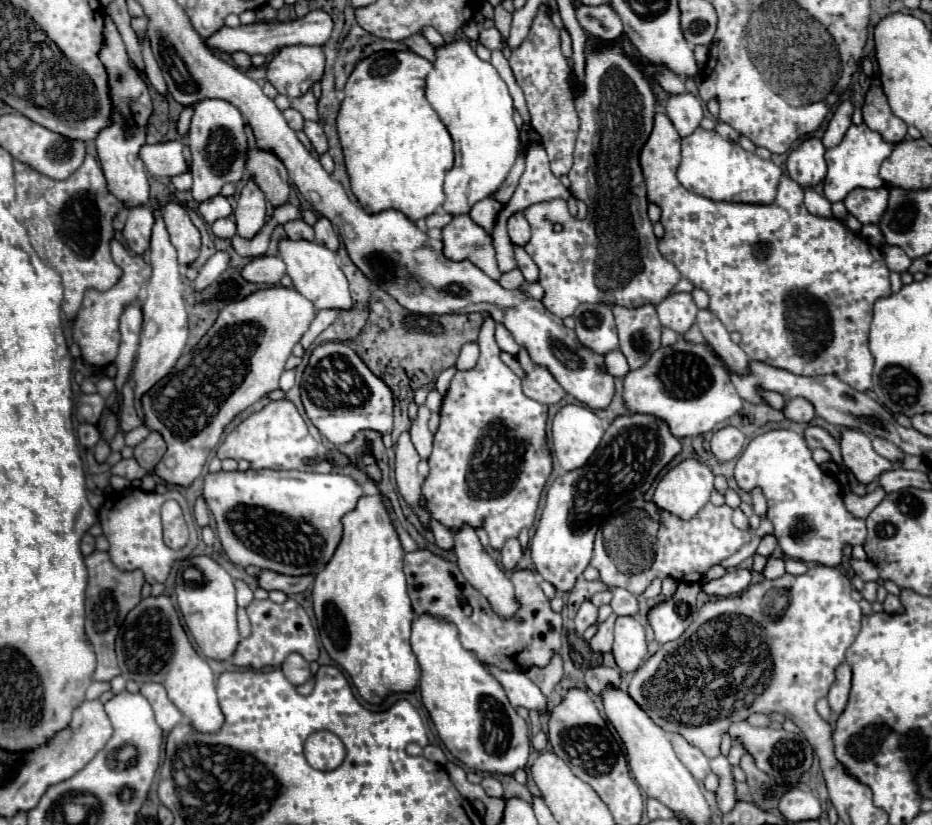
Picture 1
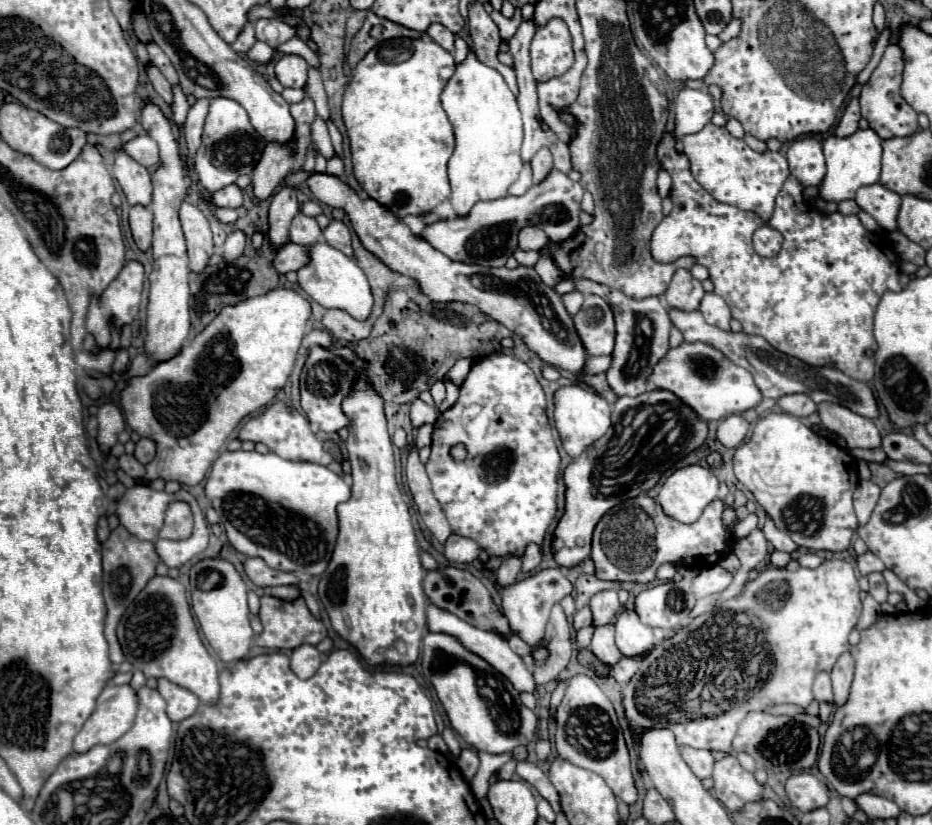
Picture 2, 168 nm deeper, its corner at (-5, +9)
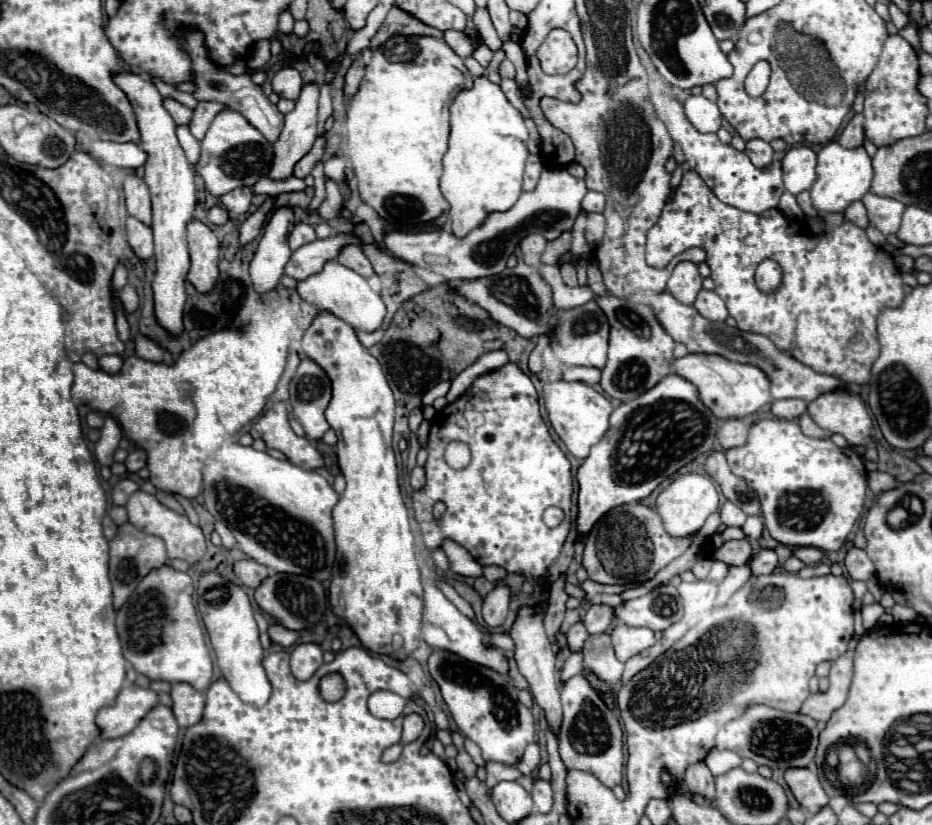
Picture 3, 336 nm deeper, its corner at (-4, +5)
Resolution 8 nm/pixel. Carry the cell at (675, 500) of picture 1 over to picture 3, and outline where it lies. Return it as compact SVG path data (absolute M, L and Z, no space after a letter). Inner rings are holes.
M686 473L682 477L678 477L676 481L672 481L660 495L656 501L656 511L660 513L666 531L672 537L690 537L694 533L700 531L700 527L706 523L706 519L718 511L718 491L714 487L714 483L706 477L706 475L698 475L698 473Z

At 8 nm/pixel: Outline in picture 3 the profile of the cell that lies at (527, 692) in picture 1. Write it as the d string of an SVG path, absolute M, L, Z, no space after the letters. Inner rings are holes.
M426 583L424 585L424 619L422 619L422 635L424 641L432 647L432 649L444 649L456 655L462 655L462 659L472 661L472 663L482 663L484 667L490 667L498 673L508 673L508 661L504 659L502 651L498 651L496 647L486 649L482 643L482 631L478 629L478 625L468 619L466 615L462 615L446 597L444 593L436 587Z

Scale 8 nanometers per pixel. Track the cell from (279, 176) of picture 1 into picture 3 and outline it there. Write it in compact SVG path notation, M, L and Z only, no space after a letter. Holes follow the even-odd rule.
M280 207L270 217L260 245L250 261L250 277L252 285L258 293L272 291L280 277L284 275L284 267L292 255L288 247L288 235L294 227L294 213L288 207Z

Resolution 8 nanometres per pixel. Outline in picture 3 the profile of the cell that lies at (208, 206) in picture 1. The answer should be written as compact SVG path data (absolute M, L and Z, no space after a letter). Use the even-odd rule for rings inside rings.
M238 187L226 195L220 197L222 205L232 213L232 215L242 215L250 209L250 201L252 201L252 189L250 187Z

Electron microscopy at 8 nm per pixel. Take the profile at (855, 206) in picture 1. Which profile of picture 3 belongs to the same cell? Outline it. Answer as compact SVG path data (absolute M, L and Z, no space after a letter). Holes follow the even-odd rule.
M866 193L862 197L862 203L868 209L868 219L870 225L874 225L878 231L882 231L884 235L896 233L902 221L902 213L906 209L904 203L890 199L890 197L880 197L874 193Z

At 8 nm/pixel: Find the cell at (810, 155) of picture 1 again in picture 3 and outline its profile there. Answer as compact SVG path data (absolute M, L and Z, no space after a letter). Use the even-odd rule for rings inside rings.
M792 147L782 159L782 179L788 193L798 195L816 179L816 153L810 147Z

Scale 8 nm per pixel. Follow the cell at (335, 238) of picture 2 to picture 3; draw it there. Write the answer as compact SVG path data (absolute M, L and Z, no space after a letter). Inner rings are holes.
M346 247L346 251L342 251L342 255L338 255L338 263L352 269L352 271L356 271L358 275L362 275L366 279L376 275L370 261L368 261L368 257L364 255L364 251L360 247Z

